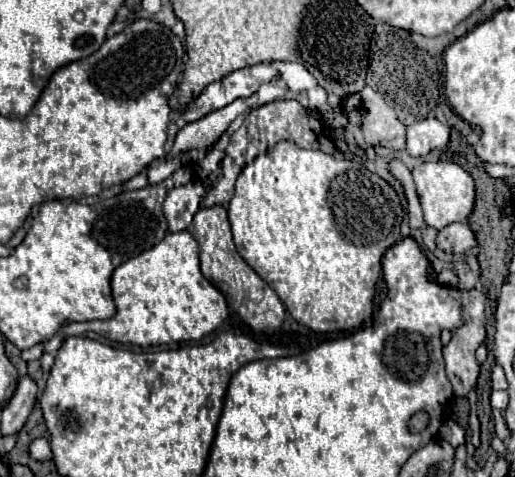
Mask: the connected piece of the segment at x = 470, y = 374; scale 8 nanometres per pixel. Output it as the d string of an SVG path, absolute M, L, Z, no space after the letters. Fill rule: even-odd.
M463 290L463 324L451 330L451 342L443 346L443 360L447 366L447 378L453 384L457 396L465 396L477 384L479 364L475 360L475 350L485 340L485 294L479 290Z

